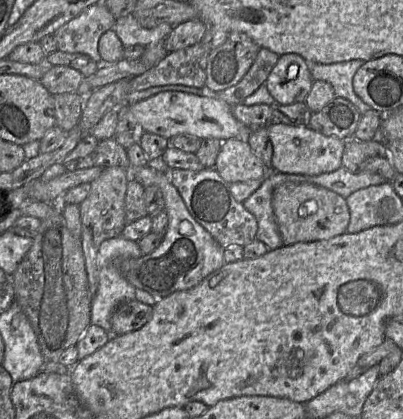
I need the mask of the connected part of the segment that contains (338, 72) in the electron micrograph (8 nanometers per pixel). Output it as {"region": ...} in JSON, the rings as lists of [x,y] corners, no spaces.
{"region":[[[352,59],[332,64],[310,63],[309,67],[314,81],[323,80],[330,83],[336,97],[348,99],[363,114],[373,109],[356,94],[353,88],[354,75],[363,63],[361,59]]]}

